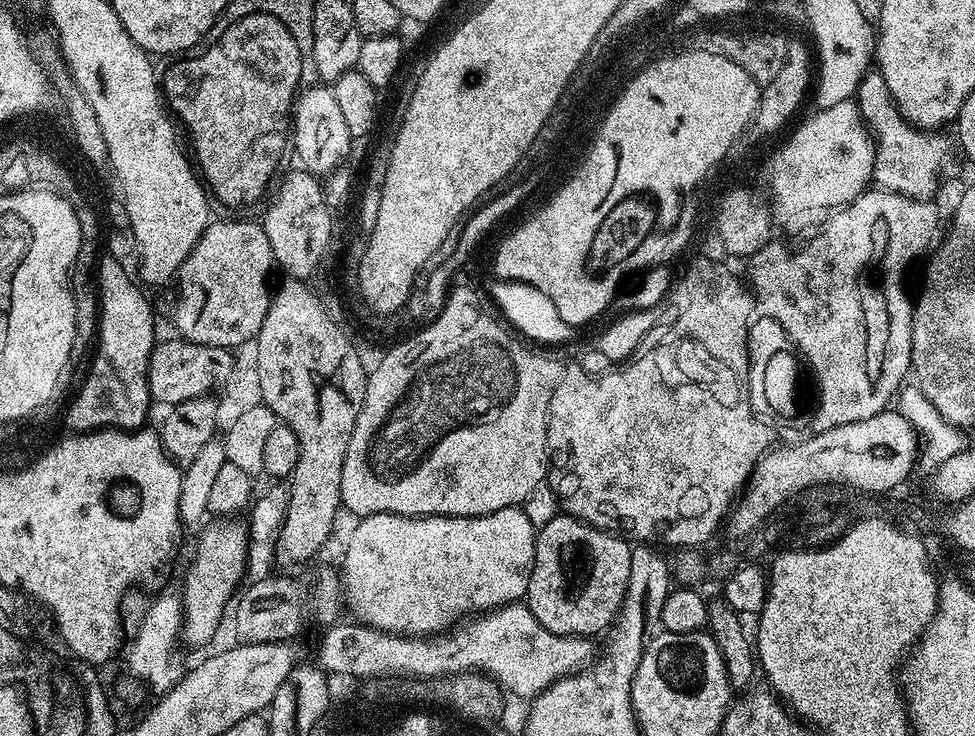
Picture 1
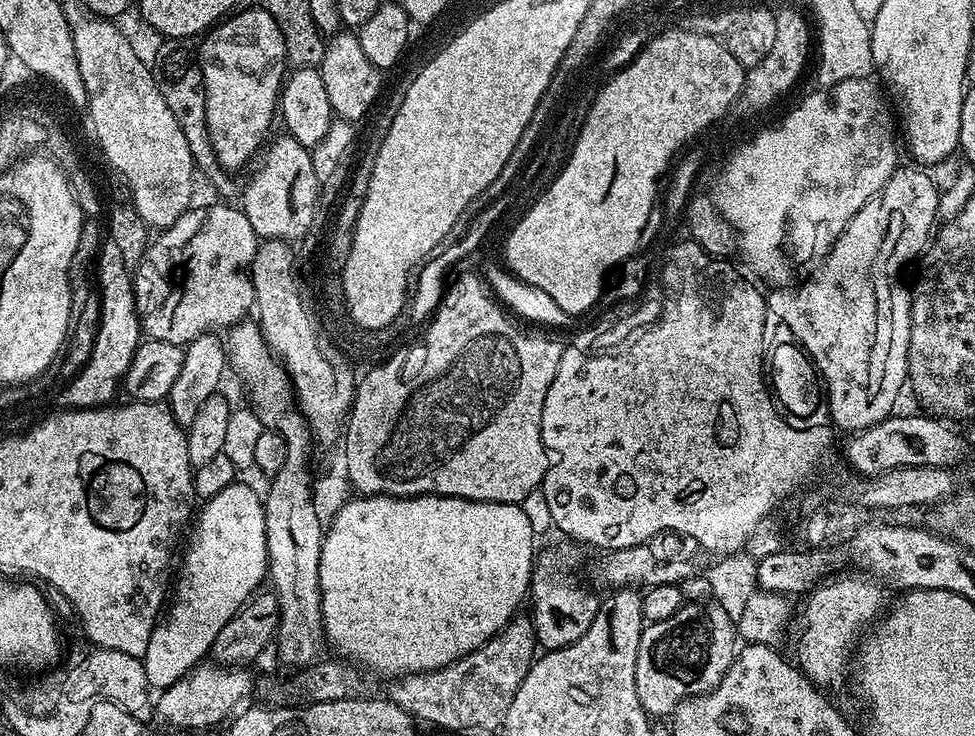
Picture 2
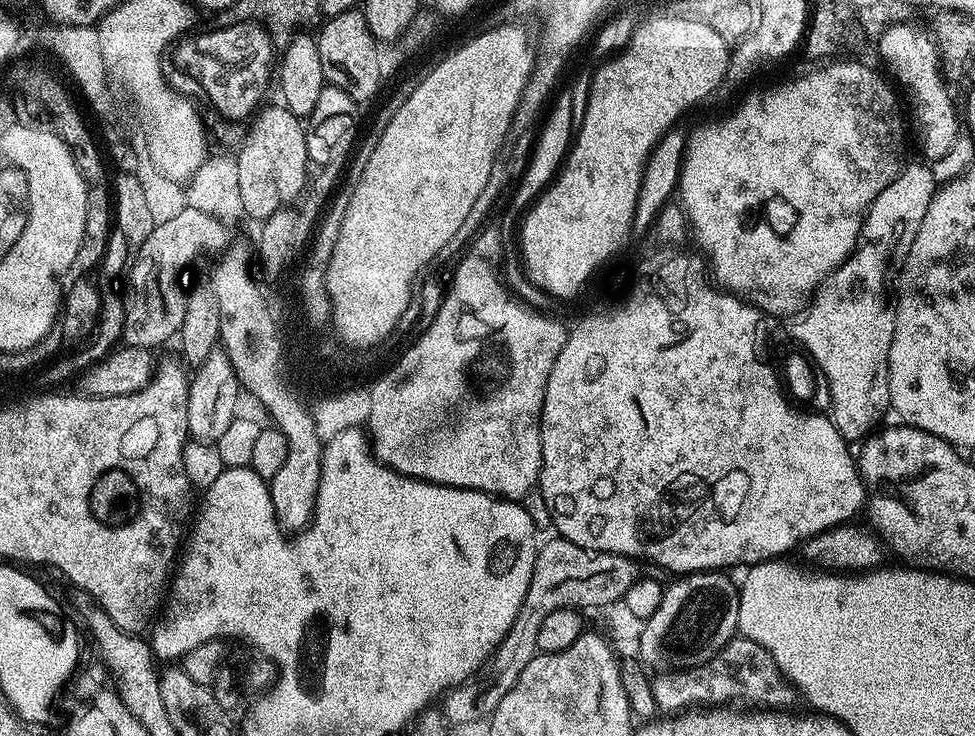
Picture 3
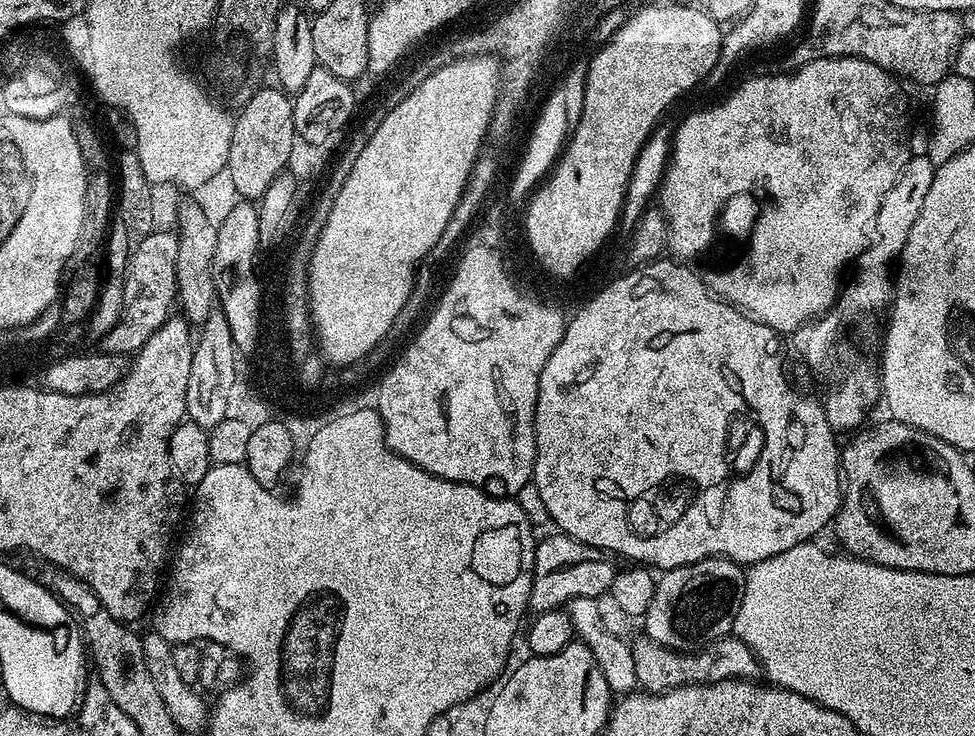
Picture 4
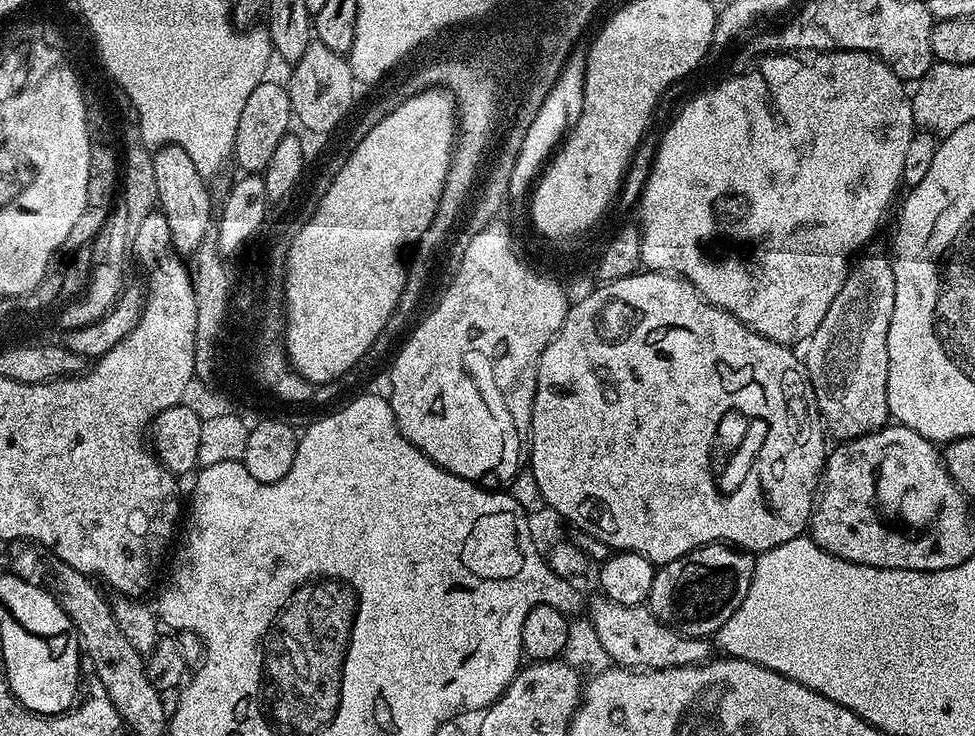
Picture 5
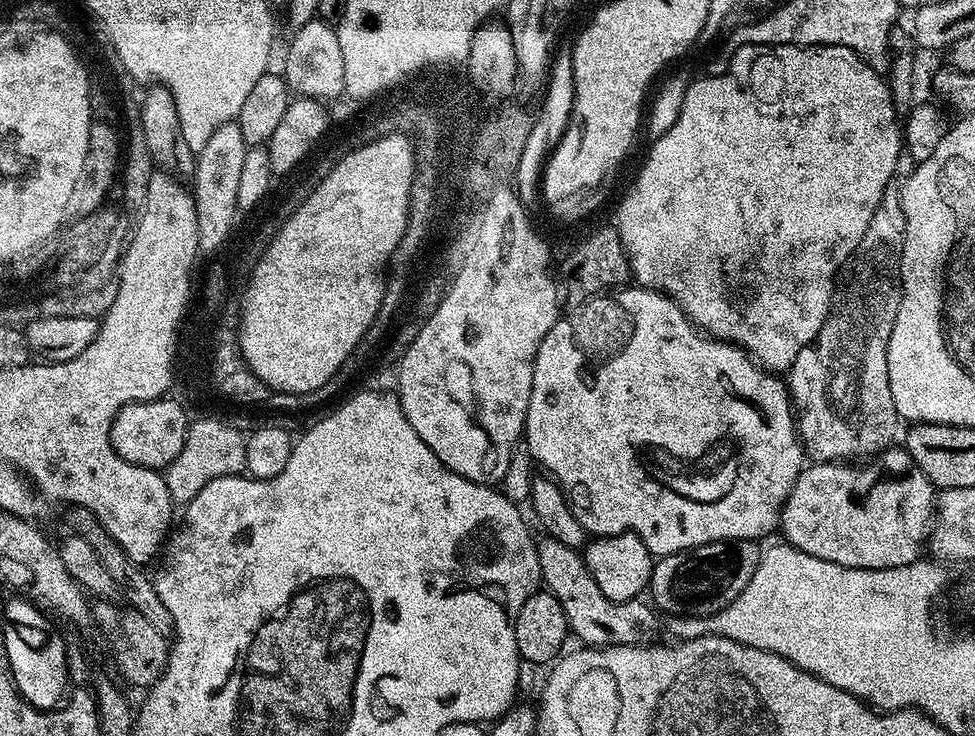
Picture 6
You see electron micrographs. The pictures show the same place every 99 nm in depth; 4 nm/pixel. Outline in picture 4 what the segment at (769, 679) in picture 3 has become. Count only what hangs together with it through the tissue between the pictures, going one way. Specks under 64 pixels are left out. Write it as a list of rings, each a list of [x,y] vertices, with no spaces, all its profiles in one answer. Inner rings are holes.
[[[647,638],[641,639],[641,644],[631,645],[636,667],[636,679],[649,692],[666,692],[669,688],[681,688],[683,684],[713,684],[719,680],[756,680],[762,669],[754,653],[740,640],[725,638],[694,652],[676,652]]]

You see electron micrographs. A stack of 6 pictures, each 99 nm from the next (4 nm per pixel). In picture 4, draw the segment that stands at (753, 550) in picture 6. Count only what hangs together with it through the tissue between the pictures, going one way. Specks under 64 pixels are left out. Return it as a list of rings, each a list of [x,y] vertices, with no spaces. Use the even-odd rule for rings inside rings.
[[[711,556],[693,564],[667,569],[657,579],[654,598],[650,602],[648,612],[642,617],[642,624],[648,631],[645,632],[647,639],[667,648],[673,648],[676,652],[694,652],[725,639],[732,632],[732,623],[742,602],[745,579],[745,569],[724,556]]]

